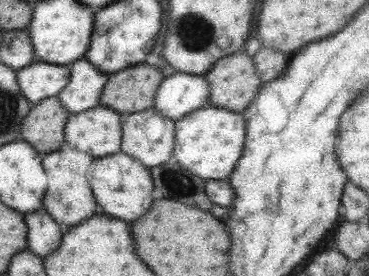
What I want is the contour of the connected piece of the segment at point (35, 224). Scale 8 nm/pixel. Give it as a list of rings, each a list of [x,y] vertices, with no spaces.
[[[43,208],[24,213],[23,220],[26,224],[26,248],[34,255],[44,257],[59,246],[62,231]]]

